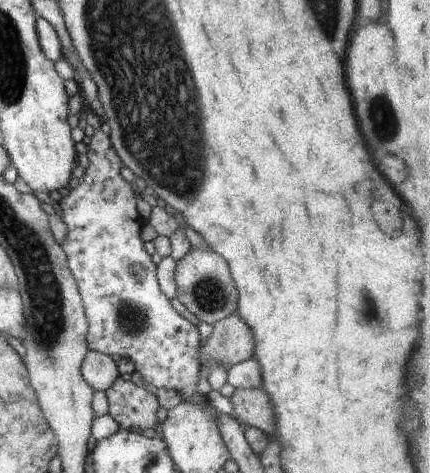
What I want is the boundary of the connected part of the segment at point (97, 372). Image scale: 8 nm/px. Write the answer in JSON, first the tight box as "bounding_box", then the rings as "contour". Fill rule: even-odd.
{"bounding_box":[81,350,120,392],"contour":[[[89,350],[82,362],[81,373],[92,390],[106,392],[120,376],[116,364],[111,356]]]}

